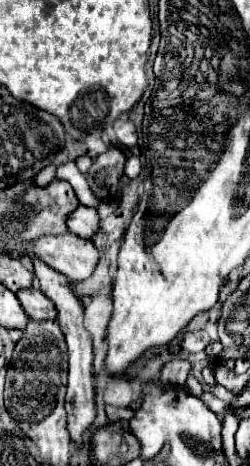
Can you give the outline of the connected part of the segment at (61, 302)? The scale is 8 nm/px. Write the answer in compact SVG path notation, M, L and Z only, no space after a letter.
M36 260L34 262L34 272L40 280L40 290L44 294L48 294L48 298L54 302L56 310L58 310L58 324L60 330L66 338L66 346L68 346L68 394L66 394L66 412L68 412L68 432L72 436L74 446L80 448L82 444L82 434L84 430L94 422L96 418L96 408L94 408L94 376L92 376L92 360L94 360L94 352L92 352L92 340L90 334L86 332L82 318L84 318L84 306L82 302L74 296L74 292L68 288L68 278L58 274L56 270L52 270L50 266L46 266L44 262Z

